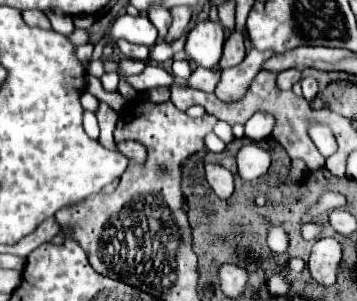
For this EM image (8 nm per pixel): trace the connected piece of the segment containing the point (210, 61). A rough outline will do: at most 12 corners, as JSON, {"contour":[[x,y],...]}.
{"contour":[[203,20],[189,32],[185,50],[199,66],[221,58],[223,26]]}

